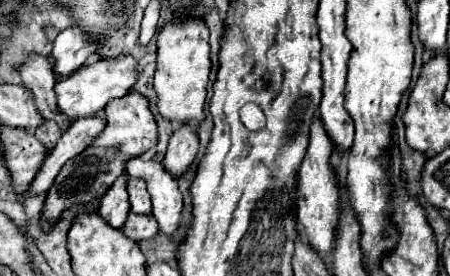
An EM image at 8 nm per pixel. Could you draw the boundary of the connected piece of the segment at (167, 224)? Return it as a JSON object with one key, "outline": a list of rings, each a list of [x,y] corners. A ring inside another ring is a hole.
{"outline":[[[134,157],[126,163],[126,173],[130,177],[140,177],[148,185],[148,193],[152,197],[152,215],[156,217],[160,231],[172,235],[178,229],[180,213],[182,213],[182,193],[178,191],[178,183],[170,173],[166,173],[164,165],[158,161],[144,161],[142,157]]]}

